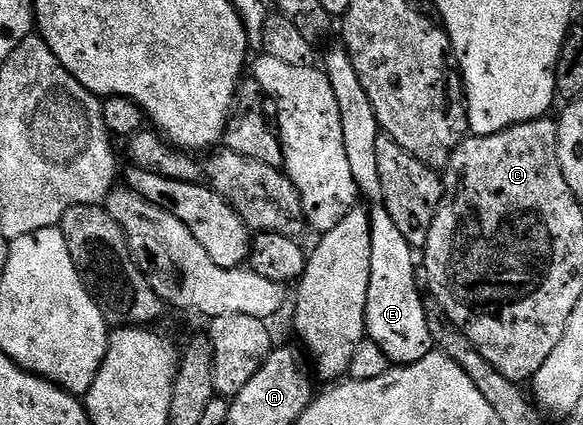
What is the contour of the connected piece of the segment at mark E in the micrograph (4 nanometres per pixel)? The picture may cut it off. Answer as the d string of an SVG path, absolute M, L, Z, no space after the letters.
M338 48L329 55L324 55L323 69L331 88L335 88L335 100L339 100L339 114L343 116L343 144L347 147L347 160L351 163L351 176L355 176L358 191L365 194L371 201L377 202L377 207L372 207L369 213L371 220L371 288L367 288L367 316L365 317L365 332L368 341L379 344L383 352L389 357L390 363L399 366L410 366L423 356L434 353L435 347L431 328L429 327L430 311L425 311L425 302L421 299L421 290L417 287L417 266L413 263L414 247L399 232L399 224L395 224L384 203L383 180L379 180L379 160L377 159L376 144L383 132L377 123L375 108L371 104L371 96L367 96L367 88L363 88L363 80L359 80L359 72L351 60L348 50Z

